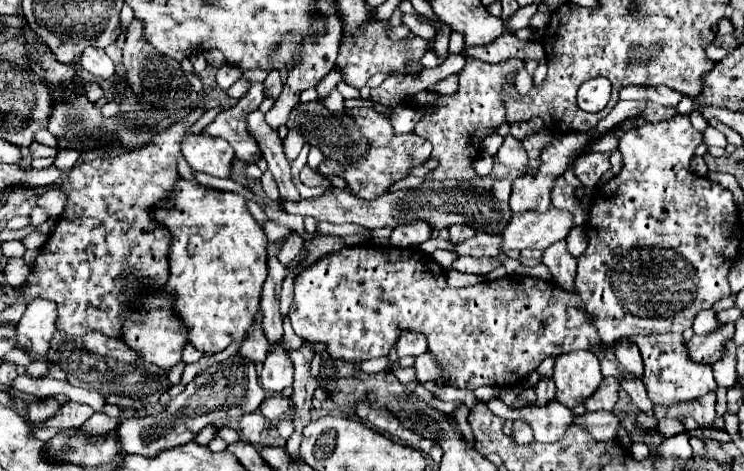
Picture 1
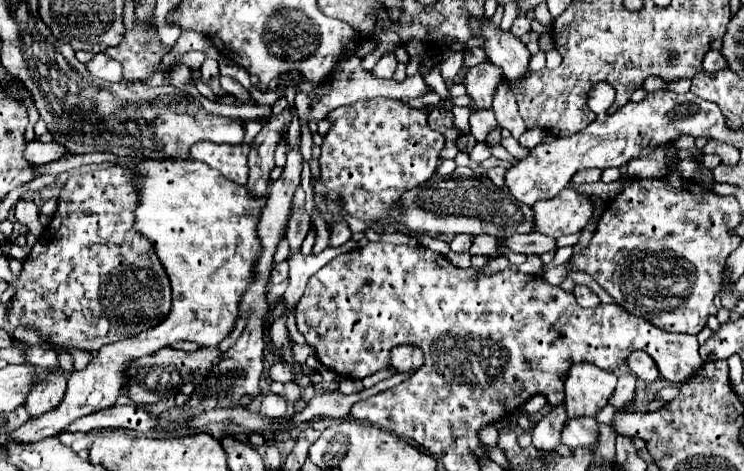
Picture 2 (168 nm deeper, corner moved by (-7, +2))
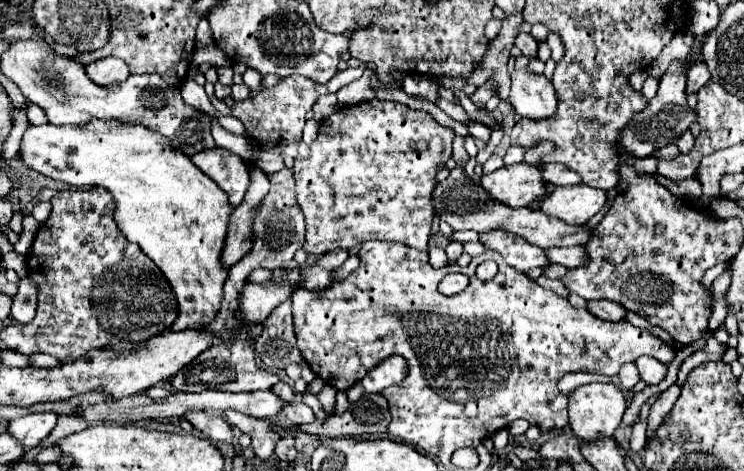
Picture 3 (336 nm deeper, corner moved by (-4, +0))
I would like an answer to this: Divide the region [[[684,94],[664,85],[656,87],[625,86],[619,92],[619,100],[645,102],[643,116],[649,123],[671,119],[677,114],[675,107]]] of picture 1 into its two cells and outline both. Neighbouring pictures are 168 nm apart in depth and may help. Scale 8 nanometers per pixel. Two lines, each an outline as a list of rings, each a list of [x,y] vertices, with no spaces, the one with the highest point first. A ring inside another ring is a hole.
[[[664,85],[656,87],[625,86],[619,92],[619,100],[657,103],[660,106],[675,108],[684,94]]]
[[[647,102],[642,114],[647,122],[658,123],[659,121],[671,119],[677,114],[677,110],[672,107],[657,105],[657,103]]]

